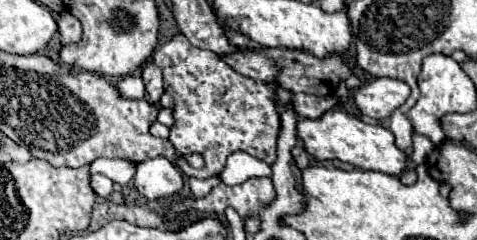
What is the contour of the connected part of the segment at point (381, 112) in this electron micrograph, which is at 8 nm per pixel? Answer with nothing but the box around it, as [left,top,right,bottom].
[355,79,409,119]

